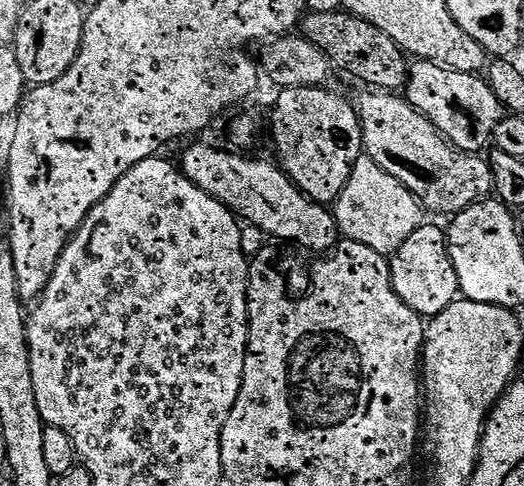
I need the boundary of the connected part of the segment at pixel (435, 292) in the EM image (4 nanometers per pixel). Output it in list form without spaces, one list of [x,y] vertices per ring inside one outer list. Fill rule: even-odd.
[[[427,222],[418,226],[411,238],[399,246],[392,255],[395,289],[401,300],[424,318],[442,314],[461,296],[461,284],[448,252],[448,241],[444,229],[429,226]]]

